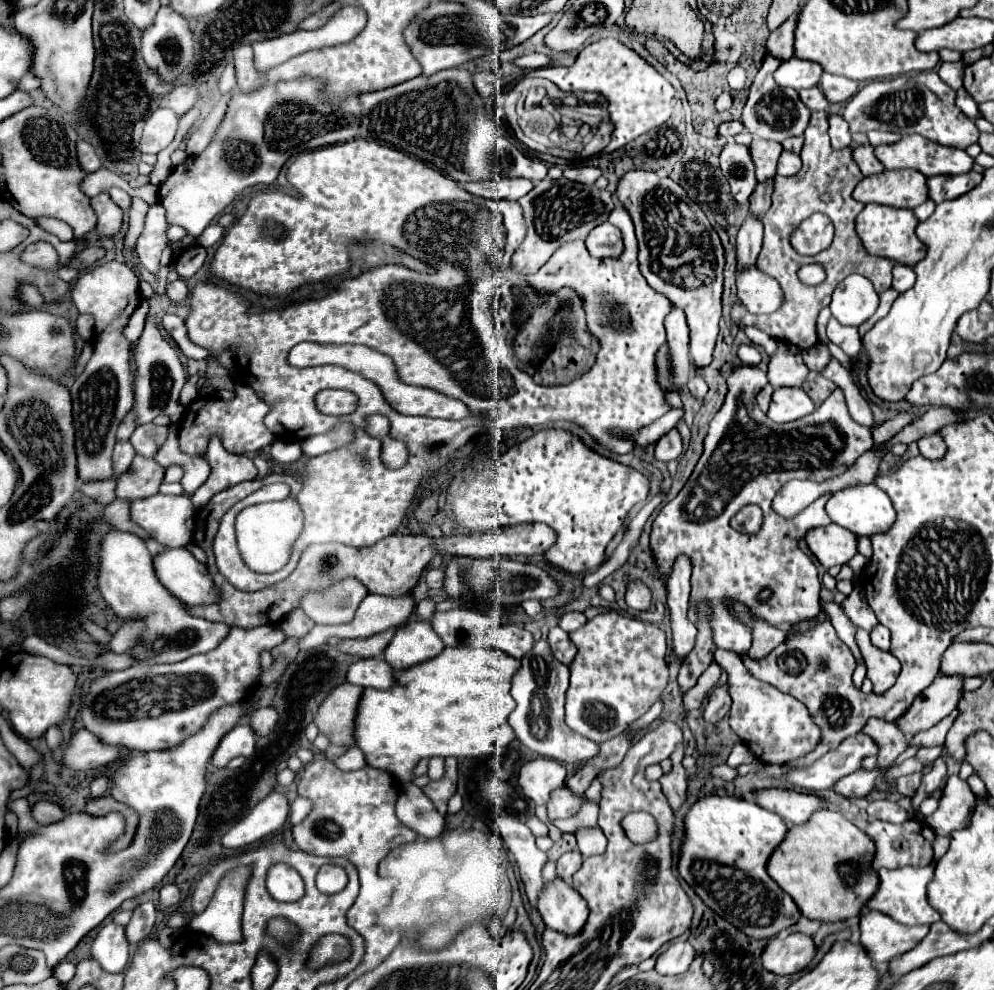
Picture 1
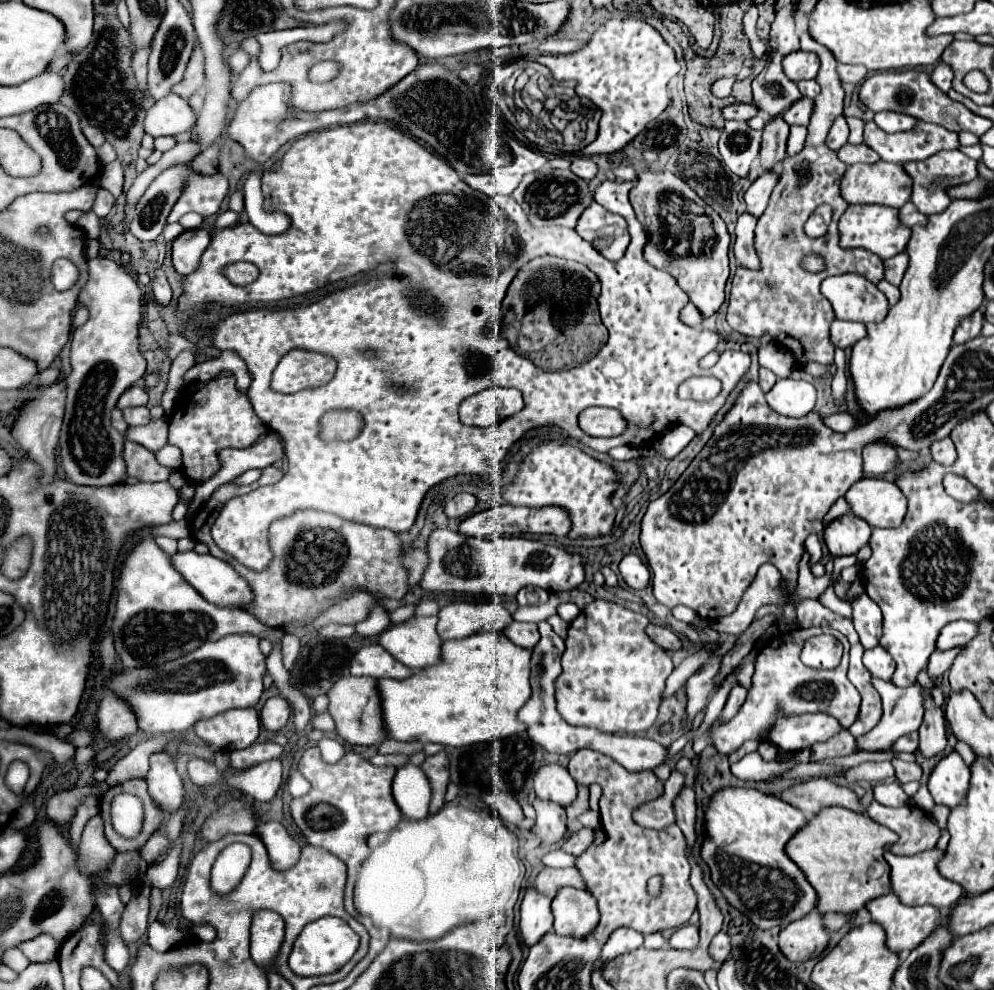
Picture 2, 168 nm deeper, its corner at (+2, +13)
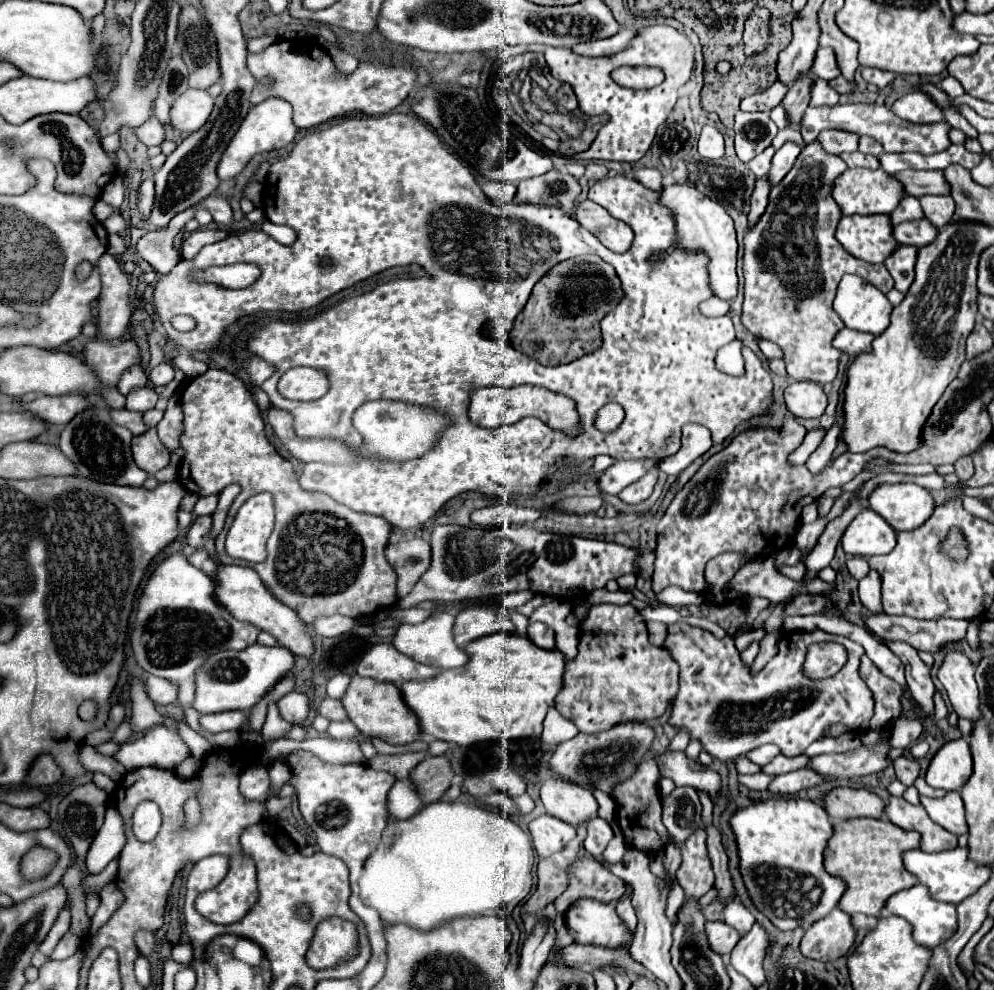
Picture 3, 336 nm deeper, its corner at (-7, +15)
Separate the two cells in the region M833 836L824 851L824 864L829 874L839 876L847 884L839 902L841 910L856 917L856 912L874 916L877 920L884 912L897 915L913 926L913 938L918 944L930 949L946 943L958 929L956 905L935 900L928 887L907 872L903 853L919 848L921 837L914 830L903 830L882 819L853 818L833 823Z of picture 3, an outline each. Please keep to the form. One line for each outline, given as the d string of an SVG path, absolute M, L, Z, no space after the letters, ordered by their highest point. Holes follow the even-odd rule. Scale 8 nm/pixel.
M885 816L882 819L862 817L837 821L833 823L833 829L824 851L824 864L829 874L839 876L847 884L839 902L840 909L846 914L856 917L856 912L860 912L877 920L884 914L886 902L892 895L919 883L917 877L907 872L903 861L904 852L919 848L919 832L903 830Z
M922 883L915 884L912 888L902 890L890 897L886 902L884 912L889 915L897 915L913 926L913 938L918 944L930 949L937 948L946 943L958 929L958 913L956 905L949 902L935 900L929 895L928 887Z

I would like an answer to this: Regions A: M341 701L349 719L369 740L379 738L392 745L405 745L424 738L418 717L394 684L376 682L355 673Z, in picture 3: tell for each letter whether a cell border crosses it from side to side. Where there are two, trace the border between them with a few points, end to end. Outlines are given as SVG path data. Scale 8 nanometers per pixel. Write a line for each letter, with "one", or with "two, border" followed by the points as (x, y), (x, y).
A: one

